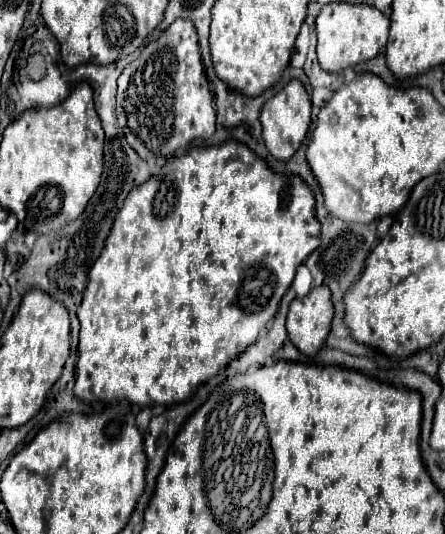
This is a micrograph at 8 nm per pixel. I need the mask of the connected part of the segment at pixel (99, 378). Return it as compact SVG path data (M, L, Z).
M230 139L216 147L192 149L190 153L174 159L188 159L188 161L168 161L162 167L160 175L148 179L146 183L134 187L128 193L120 213L116 215L112 231L106 237L106 245L88 273L88 287L78 307L80 347L78 347L76 383L74 383L74 395L84 403L90 403L92 399L112 401L124 395L134 405L154 407L154 405L182 403L190 399L202 383L214 377L222 367L226 367L232 359L244 353L246 347L258 339L260 331L266 329L270 319L276 315L280 299L292 285L298 265L304 263L306 257L320 245L320 225L316 221L314 195L310 187L298 175L286 177L270 171L266 163L248 149L248 145Z

